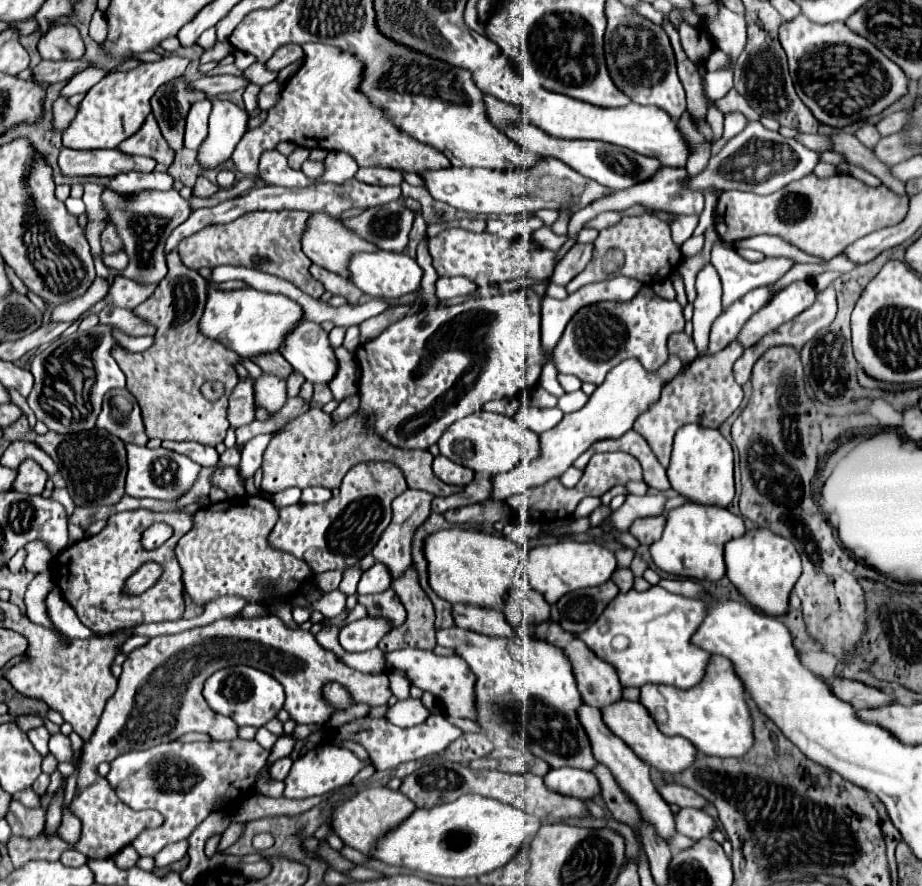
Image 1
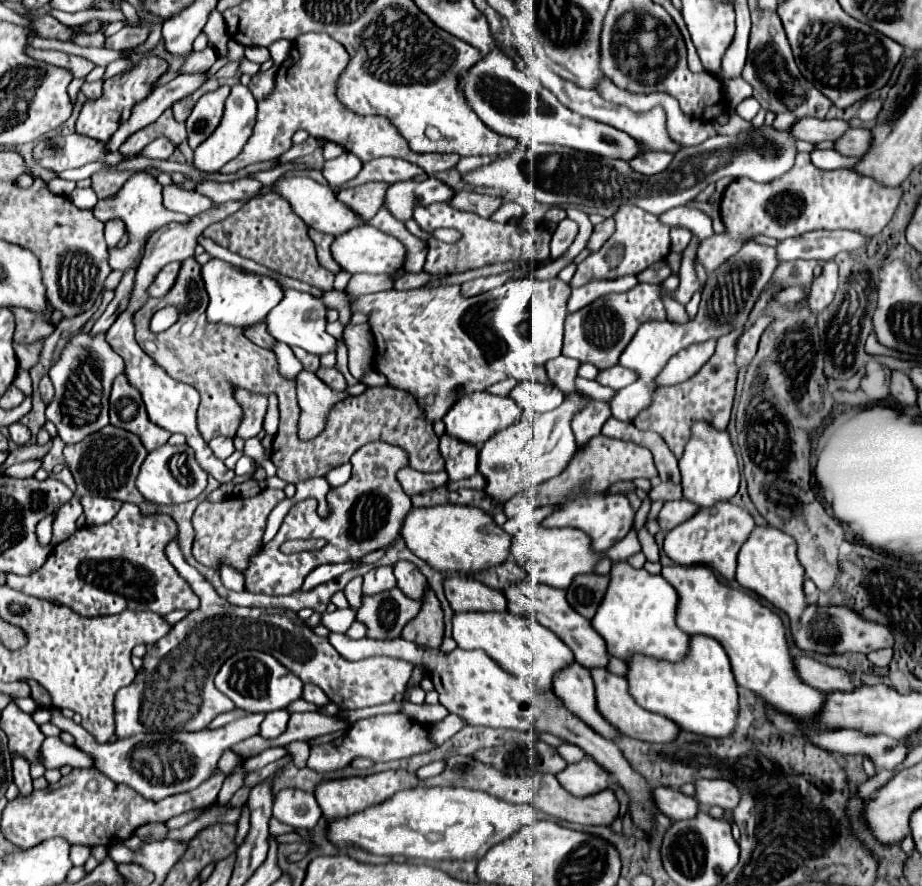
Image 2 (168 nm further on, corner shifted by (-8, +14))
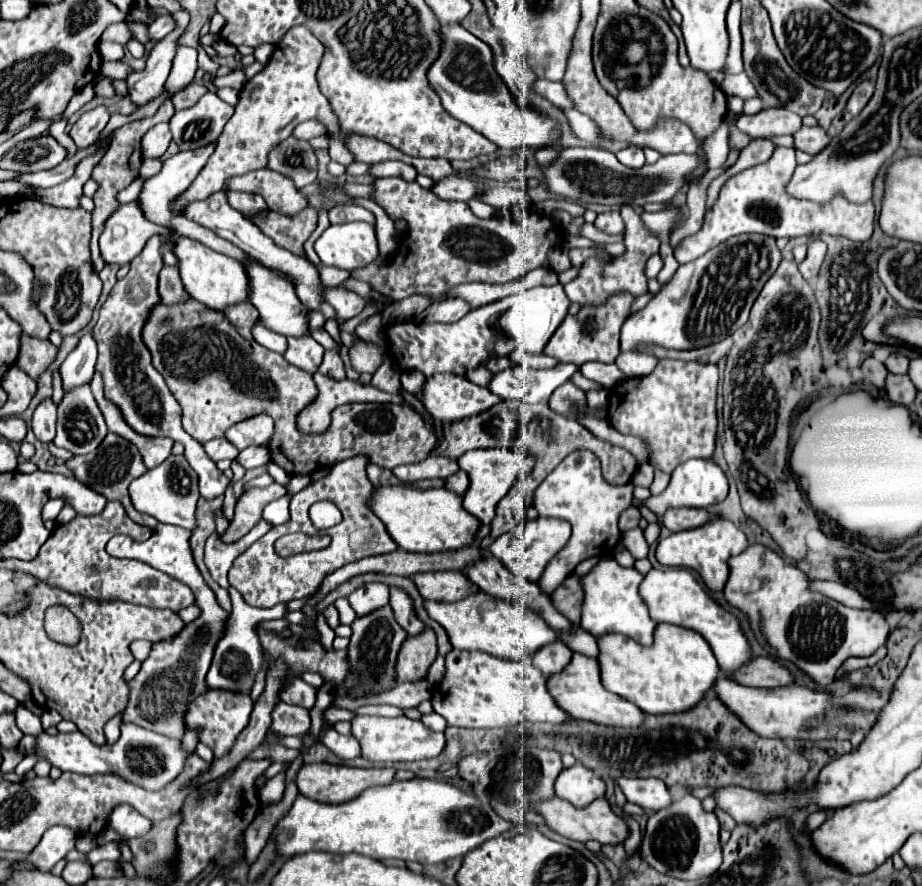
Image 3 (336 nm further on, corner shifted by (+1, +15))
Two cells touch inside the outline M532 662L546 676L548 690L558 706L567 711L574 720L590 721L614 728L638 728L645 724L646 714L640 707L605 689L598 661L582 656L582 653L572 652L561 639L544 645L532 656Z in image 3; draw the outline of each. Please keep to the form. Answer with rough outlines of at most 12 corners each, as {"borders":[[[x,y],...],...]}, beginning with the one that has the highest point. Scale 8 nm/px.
{"borders":[[[557,639],[532,656],[546,678],[559,676],[573,652]],[[573,652],[547,678],[574,720],[638,728],[644,711],[608,692],[598,661]]]}

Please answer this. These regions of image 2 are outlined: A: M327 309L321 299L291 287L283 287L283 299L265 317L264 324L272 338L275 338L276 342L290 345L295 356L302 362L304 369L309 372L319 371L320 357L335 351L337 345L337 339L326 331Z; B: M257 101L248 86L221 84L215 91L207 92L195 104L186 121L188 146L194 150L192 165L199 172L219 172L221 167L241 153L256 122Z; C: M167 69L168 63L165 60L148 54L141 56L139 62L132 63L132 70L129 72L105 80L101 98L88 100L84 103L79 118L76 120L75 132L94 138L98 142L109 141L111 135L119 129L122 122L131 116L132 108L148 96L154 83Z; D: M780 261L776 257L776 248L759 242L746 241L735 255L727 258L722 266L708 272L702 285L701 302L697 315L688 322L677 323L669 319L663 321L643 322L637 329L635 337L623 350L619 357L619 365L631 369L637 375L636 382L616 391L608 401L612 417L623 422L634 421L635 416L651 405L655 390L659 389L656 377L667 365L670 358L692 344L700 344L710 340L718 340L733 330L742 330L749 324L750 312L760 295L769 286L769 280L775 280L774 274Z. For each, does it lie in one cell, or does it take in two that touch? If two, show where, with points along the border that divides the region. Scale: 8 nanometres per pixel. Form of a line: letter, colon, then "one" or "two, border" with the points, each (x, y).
A: two, border (291, 346), (293, 344), (298, 345), (306, 351), (317, 353), (320, 356)
B: two, border (230, 87), (218, 126), (194, 150)
C: one
D: one

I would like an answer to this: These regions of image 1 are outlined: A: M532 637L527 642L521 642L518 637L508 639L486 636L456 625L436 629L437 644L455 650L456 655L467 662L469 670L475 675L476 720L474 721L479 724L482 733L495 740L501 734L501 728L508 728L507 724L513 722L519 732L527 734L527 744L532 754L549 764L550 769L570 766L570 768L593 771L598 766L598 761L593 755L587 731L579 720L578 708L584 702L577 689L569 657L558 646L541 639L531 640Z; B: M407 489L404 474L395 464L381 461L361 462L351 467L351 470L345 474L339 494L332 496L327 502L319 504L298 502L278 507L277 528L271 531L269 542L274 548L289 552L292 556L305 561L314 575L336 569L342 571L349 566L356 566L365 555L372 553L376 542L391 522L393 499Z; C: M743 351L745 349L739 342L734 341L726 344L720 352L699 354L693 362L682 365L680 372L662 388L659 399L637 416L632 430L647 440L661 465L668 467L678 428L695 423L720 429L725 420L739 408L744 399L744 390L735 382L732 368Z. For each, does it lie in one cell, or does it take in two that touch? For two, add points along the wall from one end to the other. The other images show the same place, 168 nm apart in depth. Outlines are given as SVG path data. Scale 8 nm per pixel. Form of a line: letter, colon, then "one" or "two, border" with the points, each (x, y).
A: one
B: one
C: one

